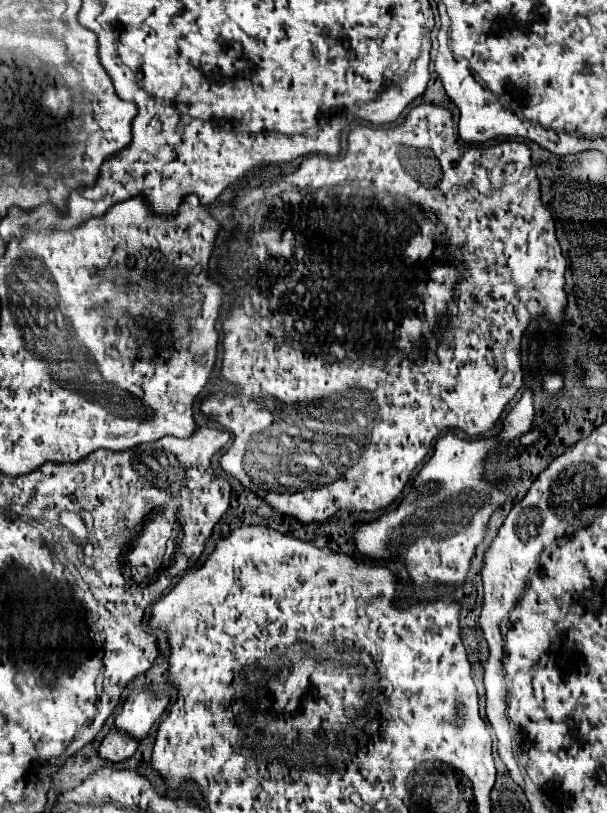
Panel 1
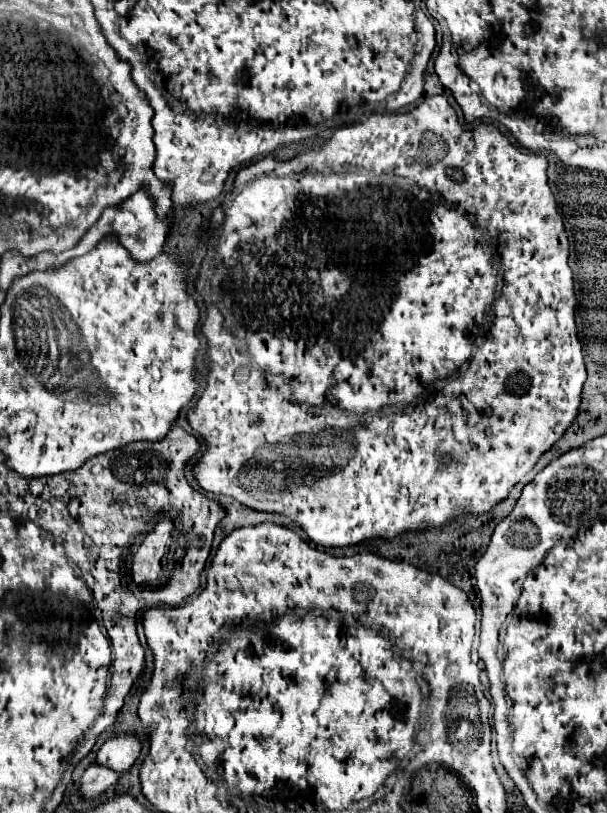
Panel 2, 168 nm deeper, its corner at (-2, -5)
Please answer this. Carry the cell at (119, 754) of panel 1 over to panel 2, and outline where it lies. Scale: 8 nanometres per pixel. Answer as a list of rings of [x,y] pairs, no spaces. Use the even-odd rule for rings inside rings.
[[[89,765],[81,779],[81,793],[83,797],[99,797],[107,787],[117,783],[121,775],[105,769],[105,765]]]

